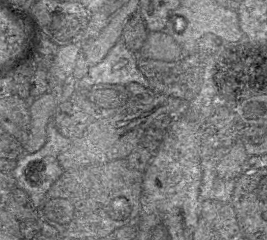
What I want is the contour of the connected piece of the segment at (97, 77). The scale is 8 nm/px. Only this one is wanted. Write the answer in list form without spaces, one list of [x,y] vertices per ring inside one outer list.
[[[120,39],[109,49],[97,64],[89,66],[87,73],[77,81],[77,88],[87,88],[97,84],[128,85],[137,83],[145,88],[149,84],[139,71],[138,55],[127,48]]]

